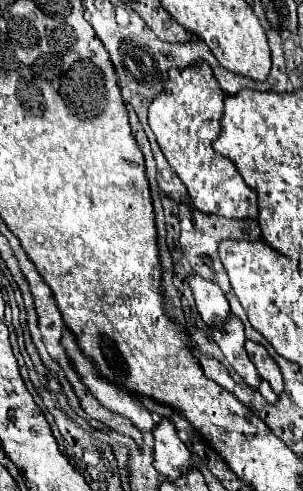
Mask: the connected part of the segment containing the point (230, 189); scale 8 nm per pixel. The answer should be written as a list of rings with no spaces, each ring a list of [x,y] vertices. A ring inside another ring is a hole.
[[[202,60],[188,68],[170,68],[168,74],[170,76],[164,90],[150,104],[148,124],[162,154],[188,188],[192,204],[200,212],[224,218],[258,218],[256,192],[246,186],[234,162],[212,148],[212,142],[220,134],[224,92],[220,90],[210,66]]]

